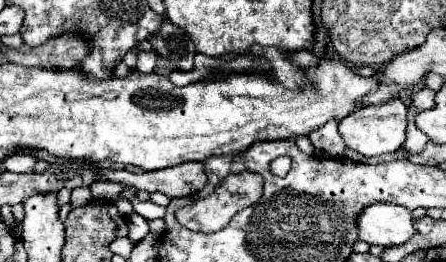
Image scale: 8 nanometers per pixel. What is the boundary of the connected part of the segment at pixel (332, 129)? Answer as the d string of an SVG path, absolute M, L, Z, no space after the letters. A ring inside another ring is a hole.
M330 120L322 128L312 130L310 140L316 150L324 150L334 156L344 156L346 144L342 144L342 138L338 136L338 122L336 120Z

